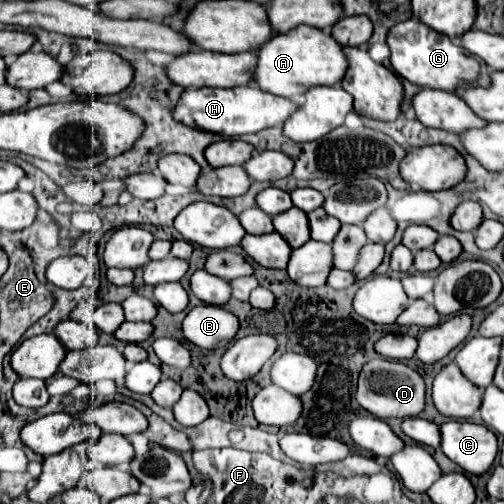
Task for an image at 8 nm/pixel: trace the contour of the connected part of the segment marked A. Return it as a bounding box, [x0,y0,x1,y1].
[255,26,349,100]

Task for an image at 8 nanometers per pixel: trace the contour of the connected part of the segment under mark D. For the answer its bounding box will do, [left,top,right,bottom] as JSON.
[357,360,425,420]

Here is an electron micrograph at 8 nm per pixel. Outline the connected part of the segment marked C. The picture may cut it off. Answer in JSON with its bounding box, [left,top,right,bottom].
[441,422,499,474]

